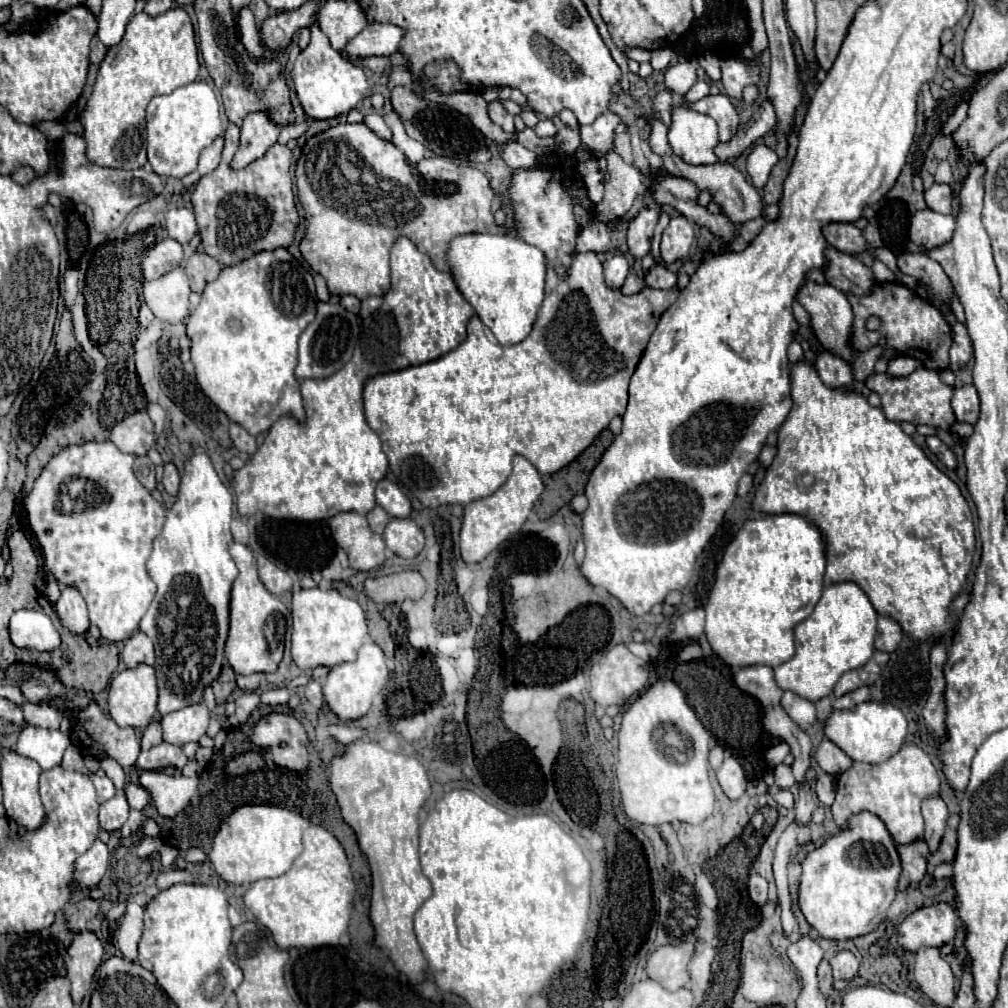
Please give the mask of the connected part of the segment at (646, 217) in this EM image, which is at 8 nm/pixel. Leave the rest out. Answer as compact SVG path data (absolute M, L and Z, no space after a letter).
M648 205L648 207L642 207L640 213L632 219L628 227L628 247L636 259L642 259L650 251L650 241L652 241L660 211L662 207Z

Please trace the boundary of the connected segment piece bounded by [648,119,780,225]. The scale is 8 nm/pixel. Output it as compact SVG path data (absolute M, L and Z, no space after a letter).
M650 119L650 125L652 125L652 135L648 139L652 151L660 153L662 159L664 159L664 169L666 173L670 175L678 175L678 177L686 177L690 179L692 183L696 183L698 189L710 189L712 195L714 195L714 201L722 205L722 211L724 215L728 215L736 225L742 225L750 219L756 219L756 217L764 217L764 221L774 221L778 219L780 215L780 209L778 205L764 205L760 193L744 179L744 175L730 163L714 163L714 165L700 165L700 167L692 167L688 163L684 163L678 155L674 155L668 139L666 139L666 133L668 133L668 127L656 119Z

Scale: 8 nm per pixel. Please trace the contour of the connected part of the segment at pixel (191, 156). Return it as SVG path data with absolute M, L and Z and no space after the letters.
M194 81L168 95L156 95L146 109L146 147L148 161L160 177L178 177L192 173L198 165L198 155L214 139L224 135L218 99L212 87L204 81Z

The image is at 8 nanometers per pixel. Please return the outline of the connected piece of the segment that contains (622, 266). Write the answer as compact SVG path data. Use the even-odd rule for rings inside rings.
M616 253L610 261L604 263L604 277L606 277L606 283L608 283L612 289L620 289L622 283L624 283L624 279L626 279L628 269L630 269L630 265L628 265L626 255Z

